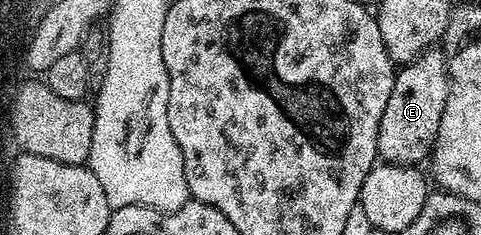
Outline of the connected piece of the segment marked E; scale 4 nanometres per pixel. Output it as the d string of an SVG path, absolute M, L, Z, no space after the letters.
M435 46L421 52L410 64L403 64L394 73L392 94L384 106L378 131L378 160L387 164L418 166L434 151L434 139L440 130L440 114L448 96L450 79L446 73L446 55Z

